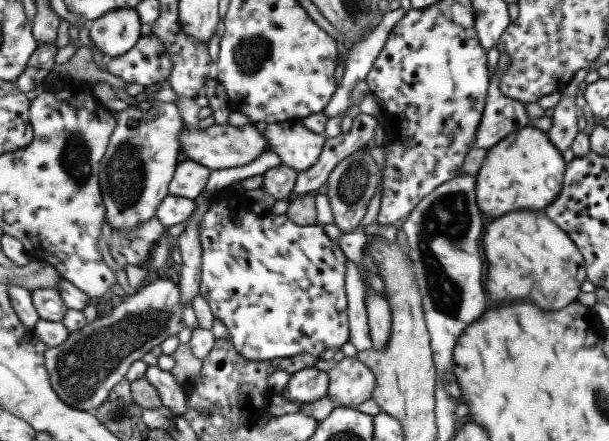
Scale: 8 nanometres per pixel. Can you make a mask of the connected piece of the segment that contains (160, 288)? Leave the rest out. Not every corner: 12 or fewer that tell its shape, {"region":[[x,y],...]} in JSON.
{"region":[[152,277],[44,364],[59,398],[99,408],[183,328],[181,286]]}

